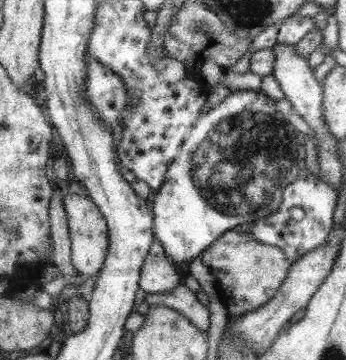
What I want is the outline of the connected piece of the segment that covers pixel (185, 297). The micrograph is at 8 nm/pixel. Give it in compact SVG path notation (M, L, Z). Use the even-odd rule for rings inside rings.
M183 283L167 293L147 293L145 301L150 306L172 307L188 316L203 333L209 333L209 325L211 325L209 309L197 299L196 293Z

